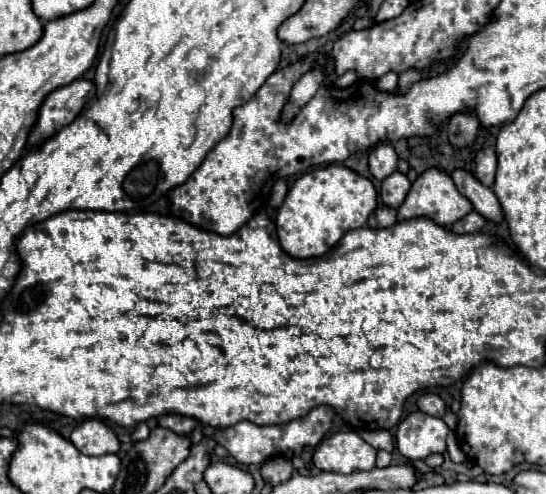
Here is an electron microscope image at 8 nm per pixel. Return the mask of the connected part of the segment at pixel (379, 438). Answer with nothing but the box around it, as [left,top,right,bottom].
[358,430,394,453]

